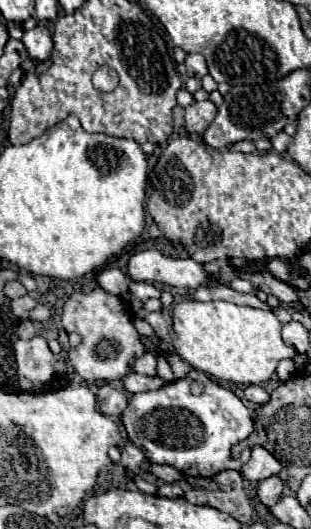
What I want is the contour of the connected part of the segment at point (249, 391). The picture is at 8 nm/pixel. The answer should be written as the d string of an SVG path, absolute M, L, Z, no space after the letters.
M247 386L245 388L245 398L249 402L253 402L253 404L265 404L265 402L269 402L269 394L261 386Z

